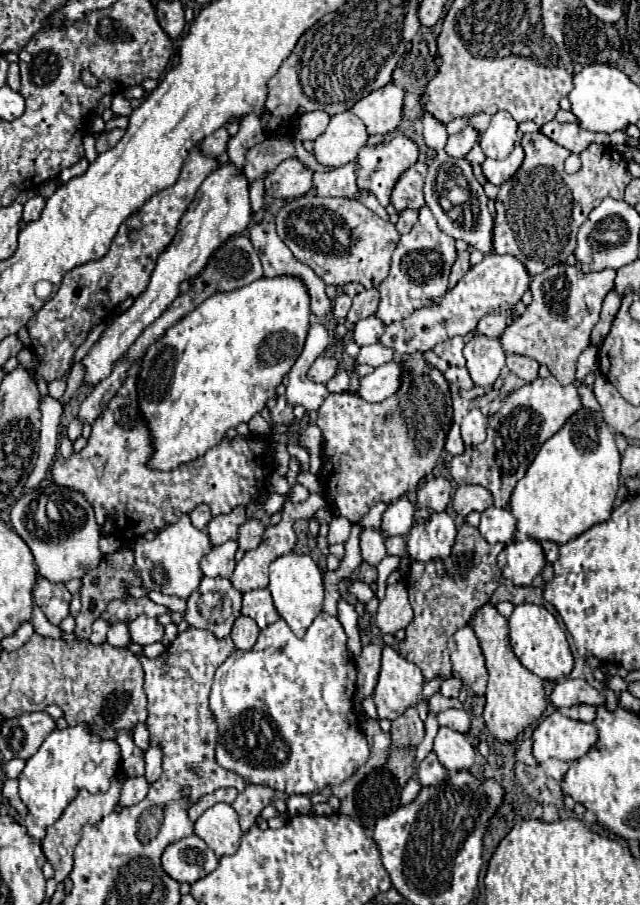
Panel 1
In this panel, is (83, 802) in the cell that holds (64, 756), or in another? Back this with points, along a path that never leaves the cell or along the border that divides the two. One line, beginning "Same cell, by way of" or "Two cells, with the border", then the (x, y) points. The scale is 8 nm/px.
Two cells, with the border (60, 817), (62, 811), (69, 805), (69, 802), (73, 800), (78, 791), (85, 789), (90, 793), (96, 794), (107, 792), (108, 789)

